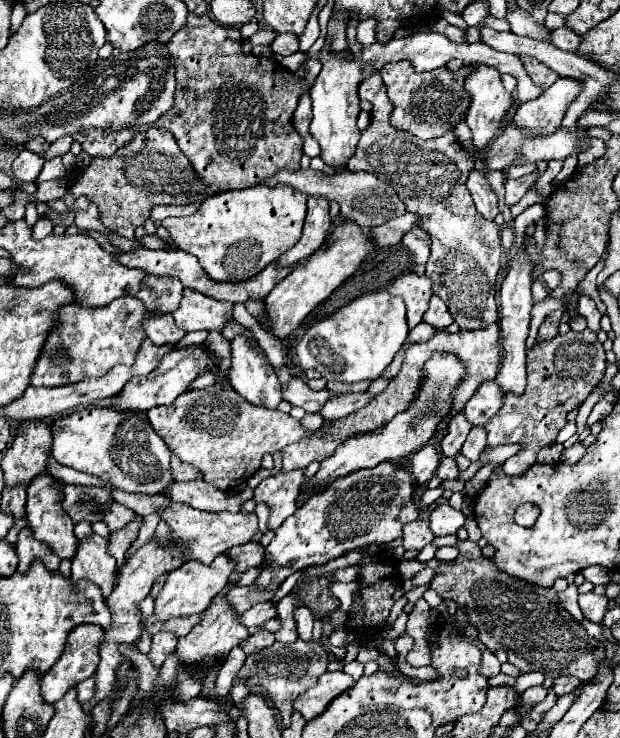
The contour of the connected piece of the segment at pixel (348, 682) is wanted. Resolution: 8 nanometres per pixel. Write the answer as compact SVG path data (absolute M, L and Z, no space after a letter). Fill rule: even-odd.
M324 672L312 688L304 690L294 700L294 710L298 710L306 720L314 720L330 706L336 696L344 694L352 686L354 678L346 672Z

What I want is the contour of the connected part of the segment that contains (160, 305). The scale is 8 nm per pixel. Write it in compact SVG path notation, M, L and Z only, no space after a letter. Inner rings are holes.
M146 276L140 284L140 290L136 292L136 298L142 300L150 312L166 314L170 310L176 310L182 298L182 290L184 286L176 282L176 278Z

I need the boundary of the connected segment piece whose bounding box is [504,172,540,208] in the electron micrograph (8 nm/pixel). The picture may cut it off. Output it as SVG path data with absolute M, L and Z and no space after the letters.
M534 172L534 174L528 174L528 176L522 176L522 178L518 178L518 180L506 180L506 196L504 196L504 200L506 200L506 206L510 208L510 206L514 206L526 192L528 192L528 188L530 188L530 184L538 178L540 174L538 172Z

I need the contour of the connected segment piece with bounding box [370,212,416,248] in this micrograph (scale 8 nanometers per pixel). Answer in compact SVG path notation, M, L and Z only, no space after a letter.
M402 214L392 220L388 220L382 226L376 226L370 230L370 240L374 248L384 248L384 246L394 246L400 242L402 234L412 230L416 226L416 214Z

